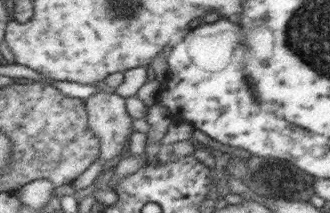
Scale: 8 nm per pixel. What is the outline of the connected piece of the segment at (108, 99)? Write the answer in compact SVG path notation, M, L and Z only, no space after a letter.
M101 88L86 100L86 112L88 113L88 126L90 130L99 138L101 147L99 147L99 157L96 159L77 179L72 182L77 195L88 192L95 183L98 175L109 164L115 163L122 153L127 149L129 138L133 135L134 119L129 116L125 108L125 98L115 93L114 90Z

